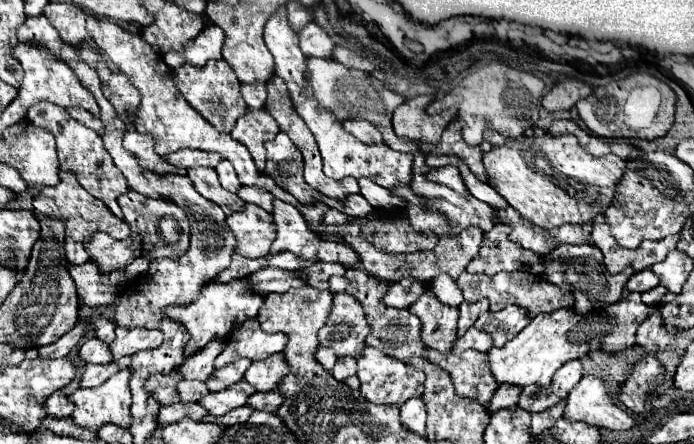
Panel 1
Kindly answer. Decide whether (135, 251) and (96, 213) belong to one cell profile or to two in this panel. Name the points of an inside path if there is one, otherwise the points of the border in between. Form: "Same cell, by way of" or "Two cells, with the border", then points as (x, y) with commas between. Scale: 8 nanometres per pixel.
Two cells, with the border (91, 260), (90, 254), (85, 248), (85, 242), (92, 239), (96, 233), (104, 232), (117, 240), (131, 236)

